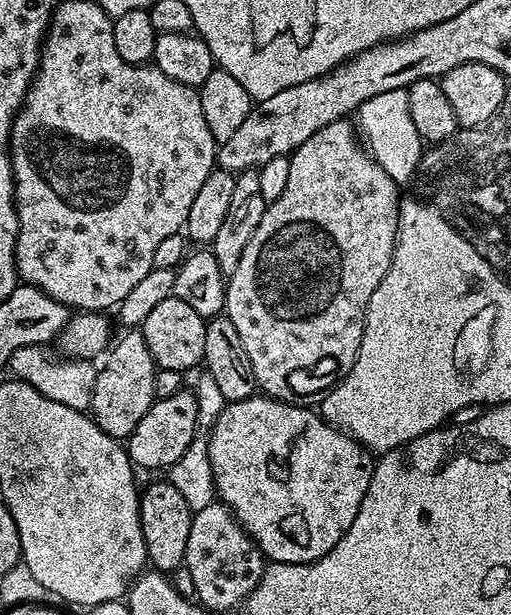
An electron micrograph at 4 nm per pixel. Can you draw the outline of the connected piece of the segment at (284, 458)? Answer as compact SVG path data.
M254 393L250 399L226 402L224 406L213 423L213 432L207 435L216 498L233 512L266 560L314 563L351 529L367 485L371 485L374 456L352 435L326 423L316 410L296 407L293 401Z

